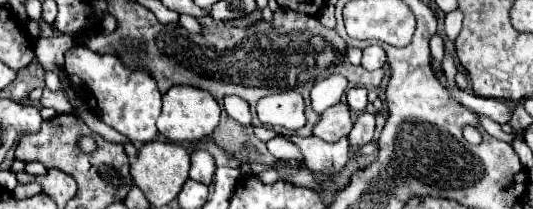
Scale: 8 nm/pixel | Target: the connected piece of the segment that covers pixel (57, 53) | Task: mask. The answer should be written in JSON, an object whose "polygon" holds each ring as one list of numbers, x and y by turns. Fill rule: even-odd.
{"polygon":[[50,35,50,37,40,37,36,43,36,59,38,63,48,69,62,73,64,71,64,51,74,47,74,35]]}

